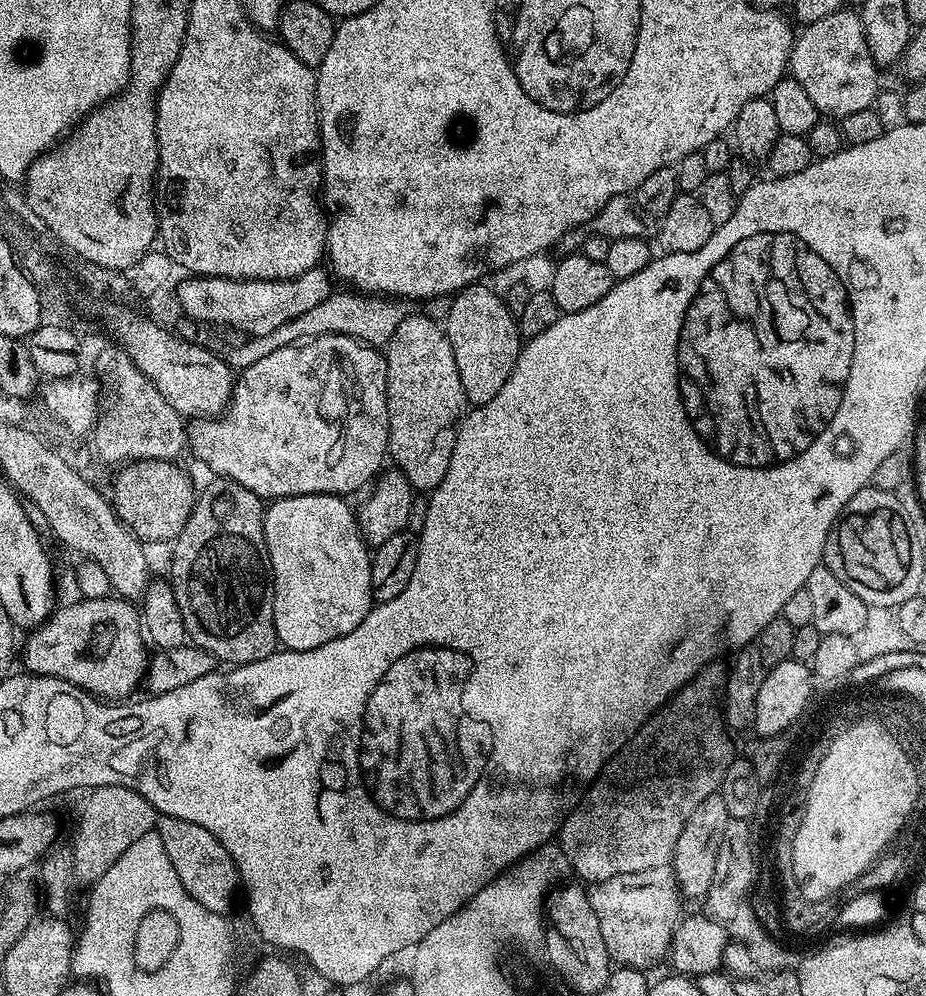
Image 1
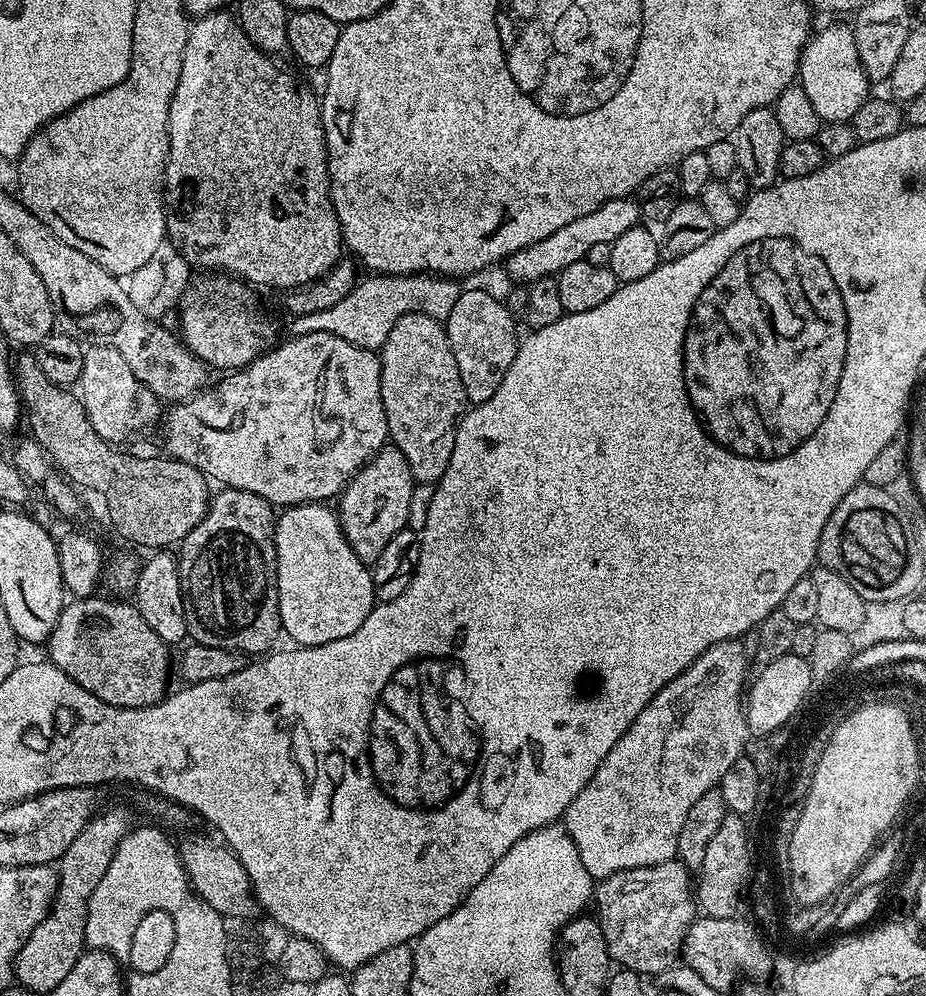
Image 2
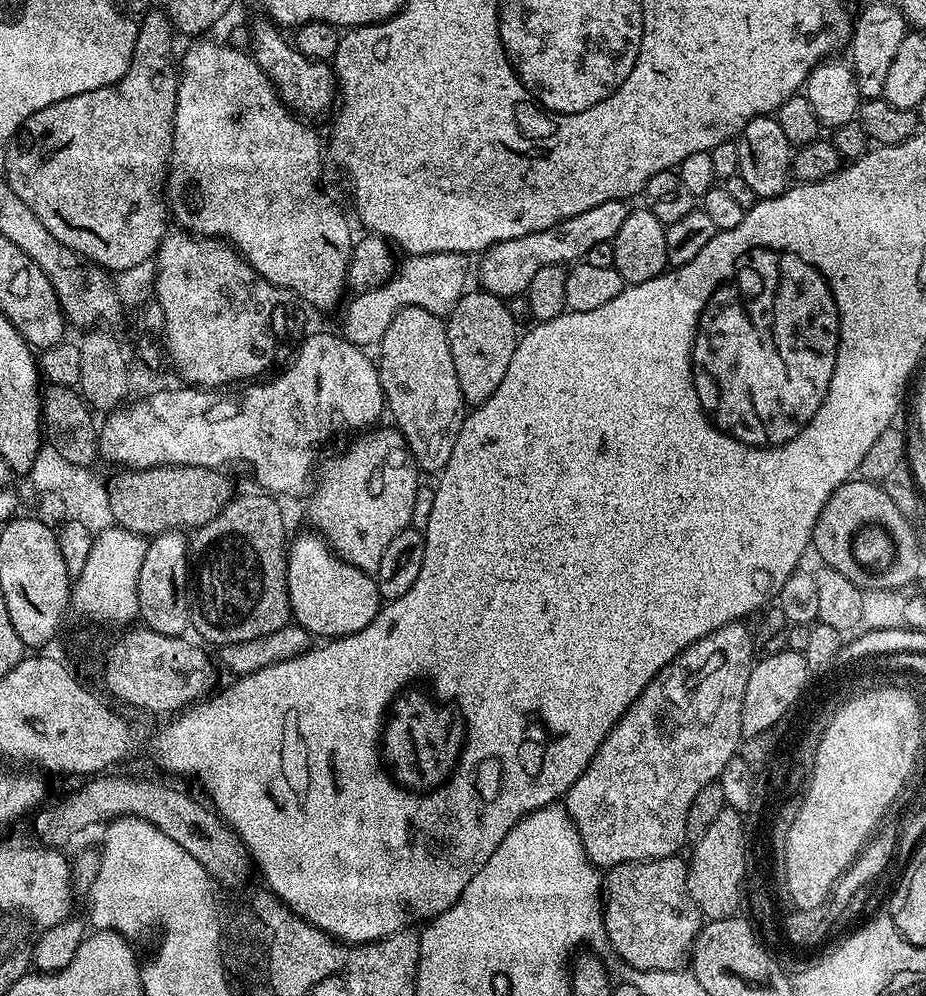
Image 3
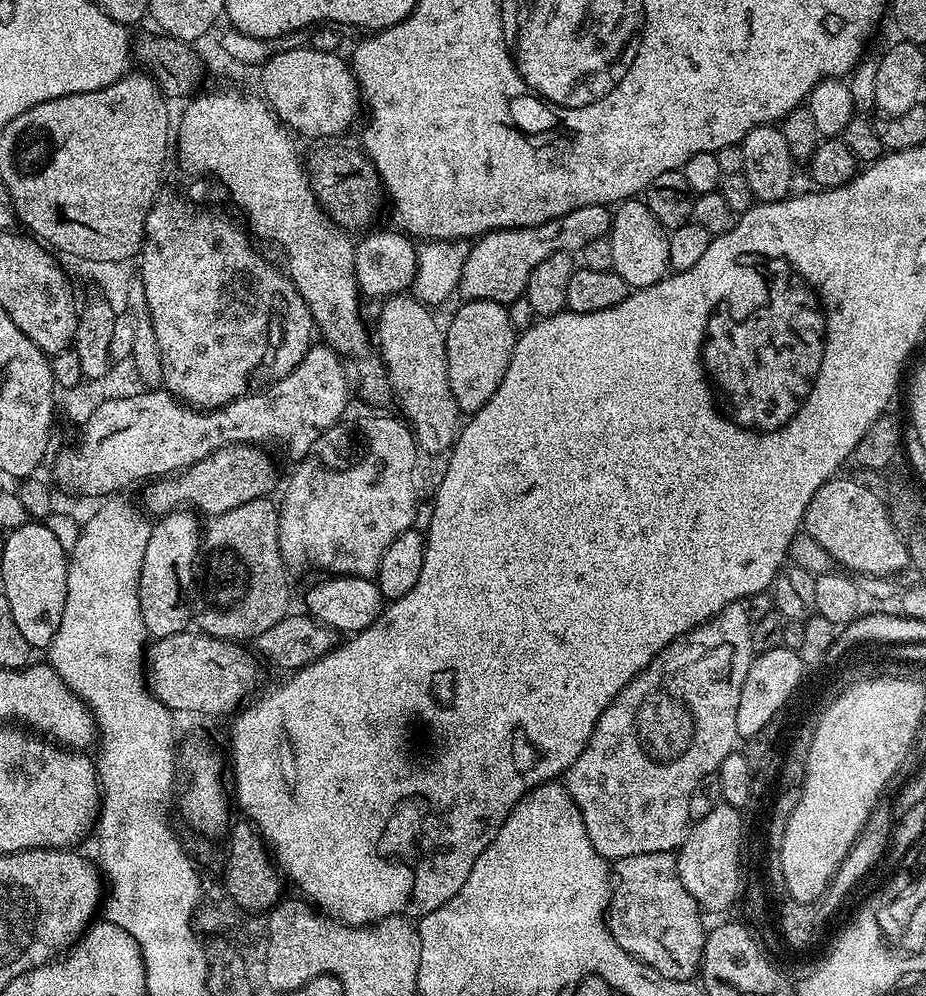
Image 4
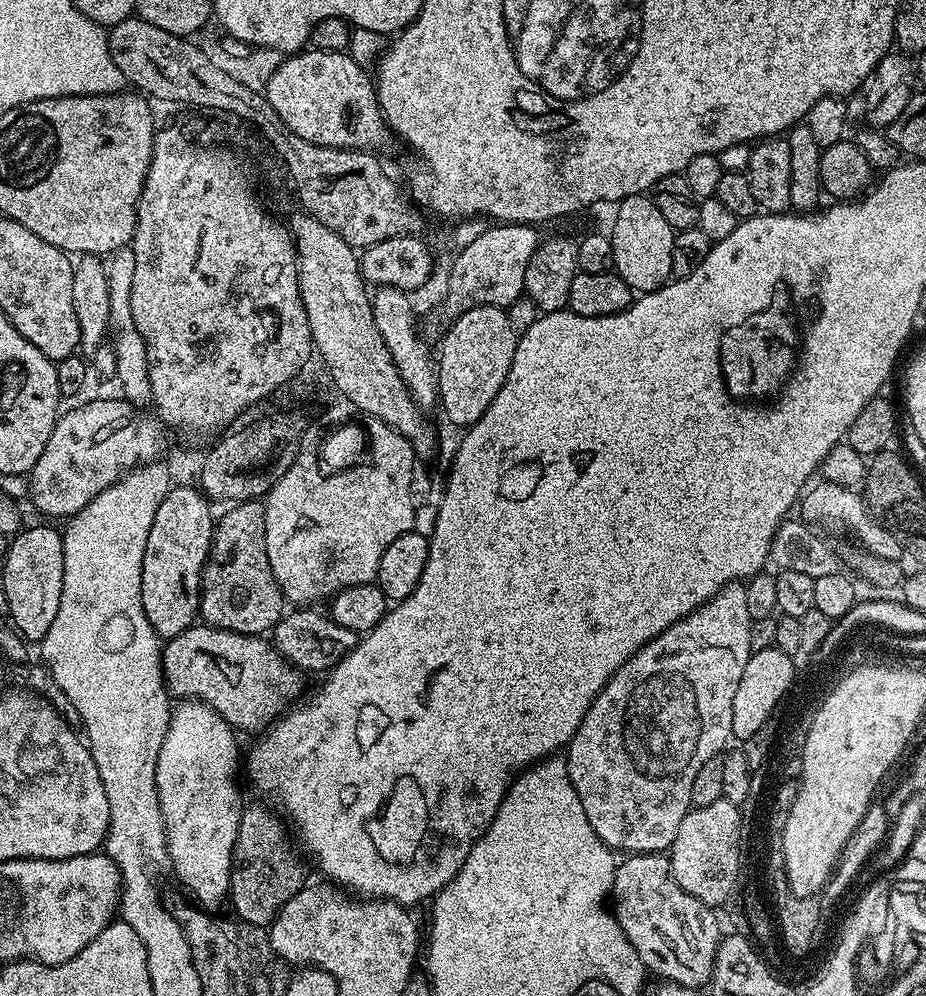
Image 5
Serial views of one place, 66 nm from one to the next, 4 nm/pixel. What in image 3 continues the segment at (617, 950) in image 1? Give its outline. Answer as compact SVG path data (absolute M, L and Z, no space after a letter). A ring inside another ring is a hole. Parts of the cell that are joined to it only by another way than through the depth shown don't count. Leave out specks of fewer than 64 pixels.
M679 855L639 860L619 864L606 872L606 899L602 904L604 913L604 934L607 943L625 961L627 967L642 970L674 970L685 967L696 935L702 927L702 915L687 888L688 865Z

